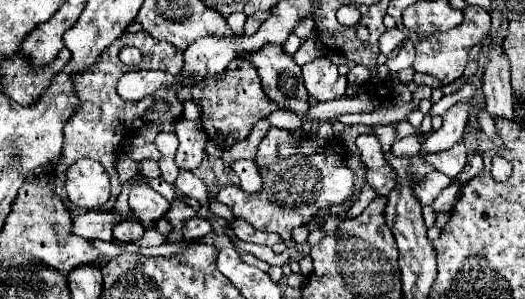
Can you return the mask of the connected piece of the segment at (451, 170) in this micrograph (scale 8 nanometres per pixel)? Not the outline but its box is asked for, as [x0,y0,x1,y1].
[420,143,466,179]

